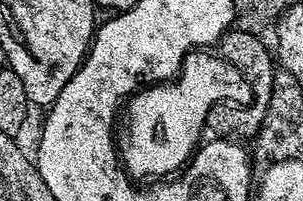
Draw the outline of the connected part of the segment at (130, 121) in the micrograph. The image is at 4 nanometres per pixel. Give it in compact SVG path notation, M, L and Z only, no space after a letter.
M211 48L190 50L170 84L140 89L126 103L127 135L121 138L121 146L127 149L125 169L128 175L139 184L155 184L166 179L170 175L167 173L178 171L200 145L204 137L203 126L205 130L216 107L230 104L235 108L246 108L254 100L251 82L222 54Z

